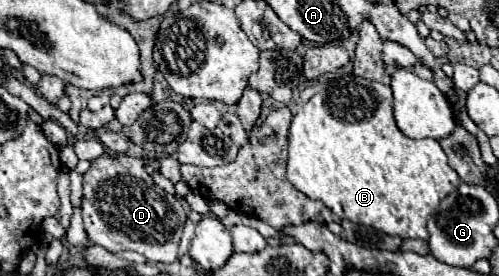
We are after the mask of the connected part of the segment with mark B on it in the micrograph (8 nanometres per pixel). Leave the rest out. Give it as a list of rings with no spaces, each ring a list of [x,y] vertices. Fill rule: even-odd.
[[[353,74],[331,80],[321,94],[315,94],[295,114],[289,130],[287,180],[305,196],[321,200],[339,218],[373,226],[391,236],[421,240],[429,240],[427,220],[441,198],[461,184],[461,178],[447,164],[447,156],[437,140],[411,140],[397,128],[391,88]]]

